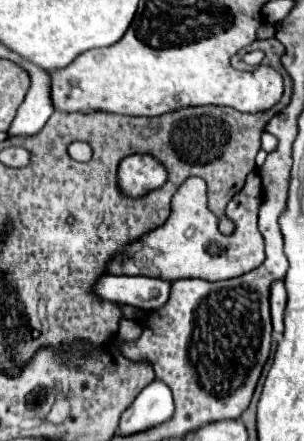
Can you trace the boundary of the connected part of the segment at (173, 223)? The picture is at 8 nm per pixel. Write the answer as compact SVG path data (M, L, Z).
M250 173L242 191L228 203L226 215L234 221L236 229L232 235L222 235L218 231L218 219L208 209L206 183L200 177L188 177L176 195L172 197L172 211L164 225L142 235L138 241L126 245L122 251L110 259L106 273L114 275L144 275L166 281L198 277L206 281L222 281L256 269L264 261L264 239L258 231L258 205L262 201L260 177Z

